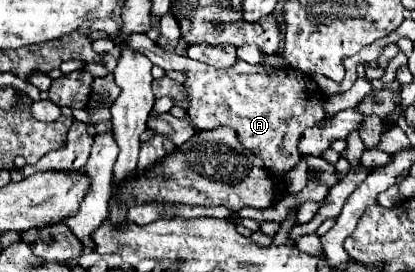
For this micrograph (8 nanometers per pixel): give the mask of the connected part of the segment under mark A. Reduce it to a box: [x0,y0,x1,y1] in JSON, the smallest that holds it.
[117,35,325,175]

